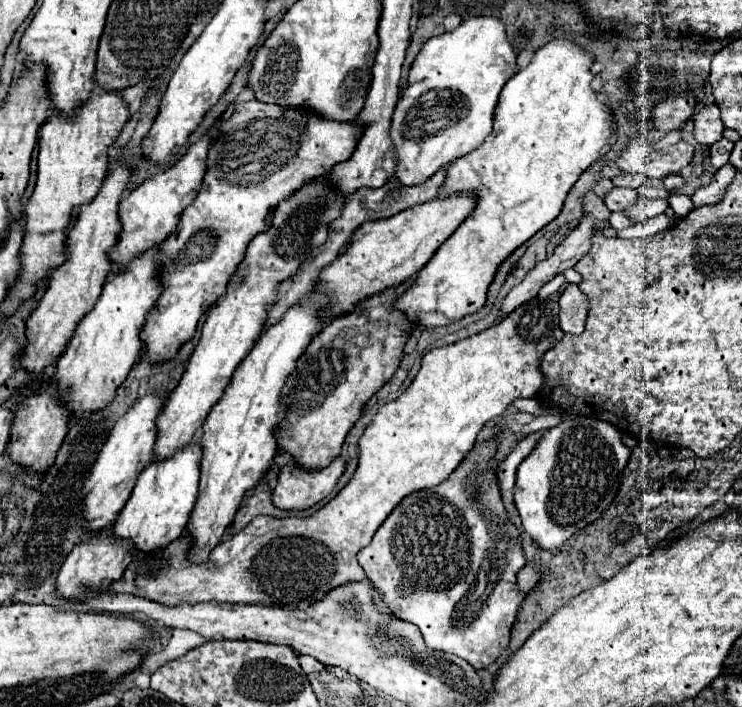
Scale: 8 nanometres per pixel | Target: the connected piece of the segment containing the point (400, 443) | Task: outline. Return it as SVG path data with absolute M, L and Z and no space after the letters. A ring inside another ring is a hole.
M537 300L521 304L499 324L473 334L455 344L433 348L423 356L423 364L411 386L397 398L379 406L375 418L365 428L359 440L359 466L347 486L329 504L319 508L313 516L255 516L241 532L229 538L229 542L217 544L207 562L195 564L189 560L193 548L193 536L185 532L169 546L153 550L149 554L139 552L133 560L133 588L141 598L173 604L197 604L197 602L239 602L239 604L279 604L297 606L305 600L317 602L333 588L367 580L363 568L357 562L357 552L367 546L377 528L387 520L393 508L409 494L435 488L461 464L461 460L473 450L475 438L487 420L501 416L509 404L517 398L533 398L545 384L545 376L539 370L543 354L553 348L563 336L559 328L559 304L555 300Z

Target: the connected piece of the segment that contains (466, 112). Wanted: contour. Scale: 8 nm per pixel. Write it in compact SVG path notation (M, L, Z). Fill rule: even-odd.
M475 16L461 22L453 32L433 36L423 44L421 52L417 54L411 66L407 86L421 82L429 90L423 92L403 90L393 114L391 136L393 142L397 144L397 156L401 156L401 164L397 166L395 176L401 178L403 184L419 184L421 180L427 180L441 166L447 166L457 158L465 156L469 150L481 146L483 140L491 134L501 88L515 74L517 62L517 50L509 42L505 30L507 30L505 24L495 16Z

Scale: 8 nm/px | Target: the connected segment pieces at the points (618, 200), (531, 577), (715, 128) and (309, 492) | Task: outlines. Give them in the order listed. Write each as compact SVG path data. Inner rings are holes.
M613 188L605 196L605 204L611 212L625 212L639 200L639 192L633 188Z
M527 564L527 566L521 568L521 572L517 574L517 588L519 588L523 594L529 594L537 582L539 582L539 568L537 568L535 564Z
M717 104L711 106L703 106L697 116L693 118L693 136L699 144L707 144L711 146L715 140L719 140L723 136L723 122L721 122L721 110Z
M339 456L321 470L303 470L289 460L277 478L273 504L281 510L305 510L329 496L345 472L345 460Z

